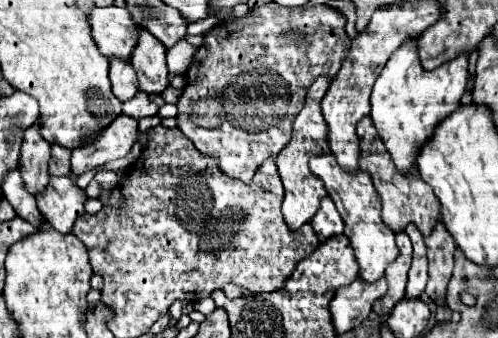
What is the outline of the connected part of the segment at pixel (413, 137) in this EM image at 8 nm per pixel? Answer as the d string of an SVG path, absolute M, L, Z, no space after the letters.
M407 38L407 42L399 50L395 50L395 54L387 60L385 68L381 70L373 86L373 94L371 94L371 120L381 140L385 142L393 162L403 174L407 174L421 146L431 138L433 128L459 106L461 94L467 88L467 76L469 76L467 66L469 66L469 54L457 54L451 62L443 62L443 66L437 66L435 70L423 70L419 56L417 56L417 38Z

